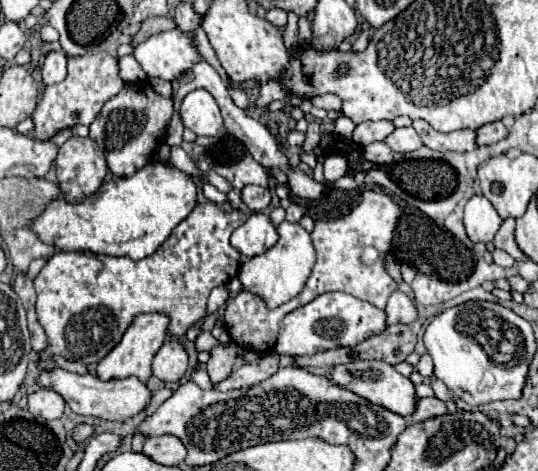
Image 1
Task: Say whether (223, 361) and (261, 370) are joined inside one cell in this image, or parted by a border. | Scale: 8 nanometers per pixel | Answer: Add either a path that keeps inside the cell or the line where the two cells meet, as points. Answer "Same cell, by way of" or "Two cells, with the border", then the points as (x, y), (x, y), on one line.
Two cells, with the border (213, 385), (219, 385), (220, 382), (226, 380), (226, 378), (230, 376), (230, 374), (233, 372), (233, 369), (237, 365)

